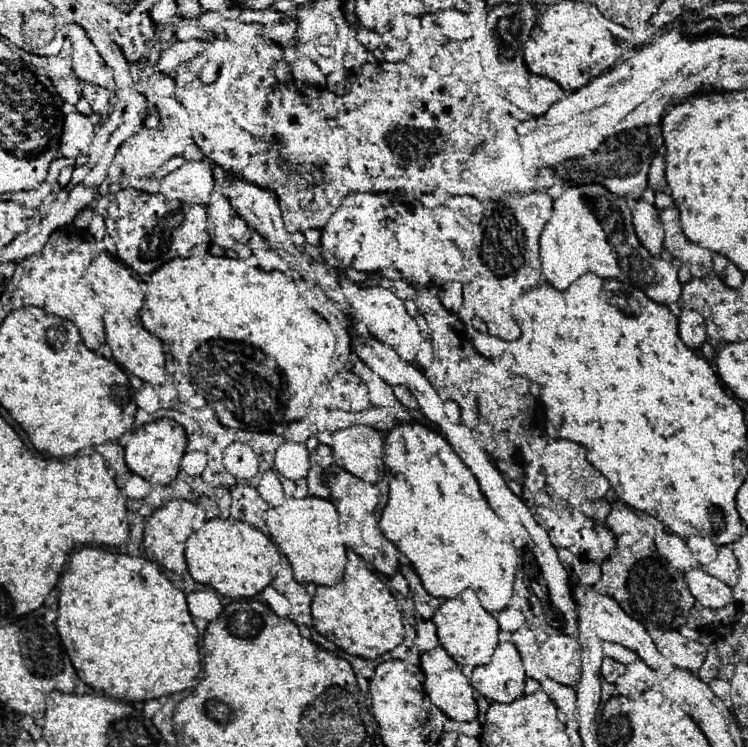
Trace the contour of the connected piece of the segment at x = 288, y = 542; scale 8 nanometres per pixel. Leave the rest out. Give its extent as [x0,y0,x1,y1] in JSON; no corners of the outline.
[266,496,346,586]

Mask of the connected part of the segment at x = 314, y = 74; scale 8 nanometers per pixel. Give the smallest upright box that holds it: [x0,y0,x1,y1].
[292,58,326,86]

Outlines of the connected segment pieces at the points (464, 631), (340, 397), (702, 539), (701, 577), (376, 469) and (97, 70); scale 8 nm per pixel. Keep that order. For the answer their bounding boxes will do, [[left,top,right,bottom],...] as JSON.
[[434,590,498,666],[330,374,370,412],[686,536,716,568],[686,568,732,610],[332,428,384,484],[68,26,112,88]]

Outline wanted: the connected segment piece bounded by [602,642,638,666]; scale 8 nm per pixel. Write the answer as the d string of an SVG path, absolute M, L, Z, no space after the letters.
M602 642L602 652L604 652L604 656L608 656L608 658L612 658L612 660L624 664L624 666L630 666L634 660L638 660L638 656L632 650L628 650L628 648L620 646L620 644Z

